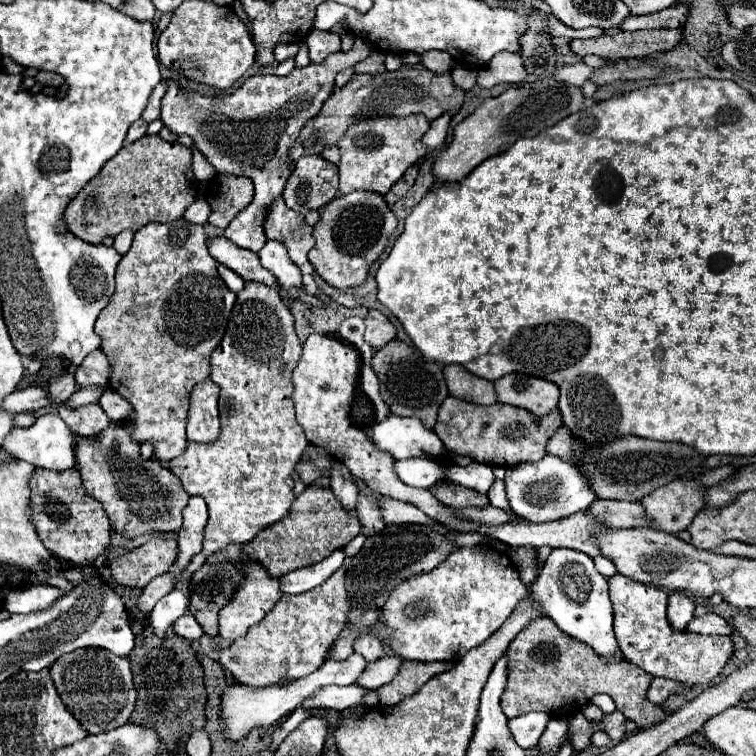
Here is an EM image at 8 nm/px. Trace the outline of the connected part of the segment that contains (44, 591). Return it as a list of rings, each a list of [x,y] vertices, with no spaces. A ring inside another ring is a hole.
[[[32,584],[26,590],[14,590],[6,598],[6,610],[10,614],[30,614],[38,610],[50,608],[54,602],[58,602],[62,594],[58,594],[58,588],[50,588],[44,584]]]

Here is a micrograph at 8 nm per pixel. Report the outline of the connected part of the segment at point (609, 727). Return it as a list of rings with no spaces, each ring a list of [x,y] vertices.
[[[616,710],[612,714],[604,714],[600,720],[598,720],[602,726],[604,726],[604,732],[614,740],[614,742],[620,742],[624,736],[626,736],[626,718]]]

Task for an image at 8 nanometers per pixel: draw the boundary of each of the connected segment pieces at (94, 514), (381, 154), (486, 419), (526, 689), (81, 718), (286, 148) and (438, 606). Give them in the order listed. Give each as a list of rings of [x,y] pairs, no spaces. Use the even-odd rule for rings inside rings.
[[[36,470],[32,476],[32,520],[44,546],[74,566],[90,566],[110,548],[110,522],[104,508],[82,488],[80,474],[72,470]]]
[[[422,114],[408,118],[370,118],[352,124],[346,136],[338,140],[340,194],[350,194],[354,190],[372,190],[384,196],[392,184],[402,178],[406,168],[426,154],[420,138],[428,128],[430,122]]]
[[[448,396],[440,410],[434,432],[440,436],[444,446],[460,456],[468,456],[476,462],[490,466],[514,466],[520,462],[536,462],[546,454],[548,438],[562,426],[562,416],[558,410],[552,410],[546,416],[530,414],[522,408],[510,404],[492,404],[478,406],[466,400]]]
[[[540,616],[536,620],[532,620],[508,646],[508,684],[506,684],[506,690],[500,698],[500,706],[502,706],[502,712],[508,716],[508,718],[514,718],[514,716],[520,716],[520,714],[526,714],[526,712],[532,712],[532,710],[540,710],[540,712],[546,712],[550,716],[560,716],[560,718],[570,718],[572,714],[580,712],[588,700],[594,696],[594,694],[608,694],[612,696],[612,700],[616,702],[616,708],[630,720],[634,720],[638,726],[642,728],[648,728],[656,722],[662,722],[668,712],[664,712],[664,708],[660,706],[654,706],[650,704],[648,700],[644,700],[644,694],[650,686],[650,680],[652,676],[644,670],[640,670],[638,666],[630,664],[630,662],[624,662],[624,660],[608,660],[608,658],[602,658],[602,656],[596,656],[594,650],[590,650],[590,646],[578,642],[576,638],[564,634],[550,618],[546,616]]]
[[[82,648],[58,658],[58,662],[50,666],[50,674],[62,702],[88,734],[108,732],[128,722],[136,704],[136,688],[128,658],[114,656],[102,648]]]
[[[356,38],[354,48],[350,52],[336,52],[330,54],[324,62],[320,64],[308,64],[304,68],[294,68],[288,76],[276,76],[276,74],[254,74],[250,76],[234,94],[228,96],[204,96],[196,90],[190,88],[180,88],[174,80],[166,80],[168,92],[164,94],[162,100],[162,122],[176,134],[186,134],[194,140],[196,148],[206,156],[206,160],[214,166],[216,172],[220,174],[238,174],[238,176],[248,176],[254,182],[254,190],[256,190],[256,198],[258,204],[250,204],[246,210],[242,210],[228,226],[228,230],[224,230],[222,234],[232,242],[238,244],[244,250],[252,250],[258,252],[264,242],[266,242],[266,234],[264,234],[264,220],[268,214],[268,208],[272,206],[272,202],[276,202],[282,192],[284,186],[292,174],[292,158],[290,158],[290,148],[294,146],[302,126],[312,120],[318,110],[322,108],[324,100],[334,92],[334,76],[348,68],[354,66],[356,62],[364,60],[370,56],[370,46],[364,38]]]
[[[488,544],[460,548],[452,552],[438,568],[428,574],[416,574],[414,578],[400,582],[392,592],[388,602],[382,606],[382,616],[390,628],[390,646],[392,650],[406,660],[420,662],[456,662],[470,648],[476,648],[488,640],[512,614],[516,604],[526,596],[526,584],[520,580],[518,570],[506,554],[494,550]]]

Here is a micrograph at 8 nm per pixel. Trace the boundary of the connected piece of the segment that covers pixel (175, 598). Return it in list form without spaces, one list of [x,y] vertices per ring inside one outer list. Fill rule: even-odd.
[[[176,588],[176,592],[166,594],[150,612],[150,622],[154,630],[158,630],[158,634],[164,636],[166,628],[184,614],[184,606],[188,606],[188,596],[182,590]]]

